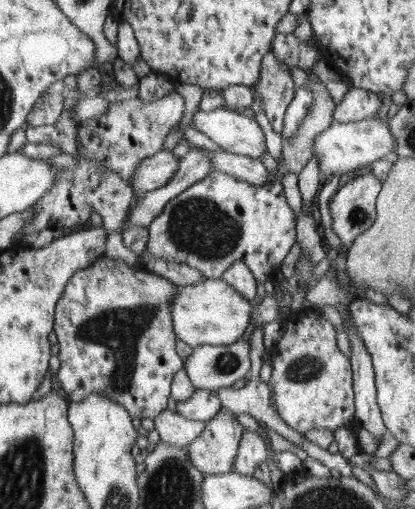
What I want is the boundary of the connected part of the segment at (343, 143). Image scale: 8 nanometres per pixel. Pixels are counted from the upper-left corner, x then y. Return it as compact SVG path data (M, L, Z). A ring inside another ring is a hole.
M376 116L358 122L332 123L331 126L316 136L314 142L314 158L320 166L320 176L328 181L334 174L348 174L358 168L373 164L380 158L393 160L395 143L387 124L388 119Z

